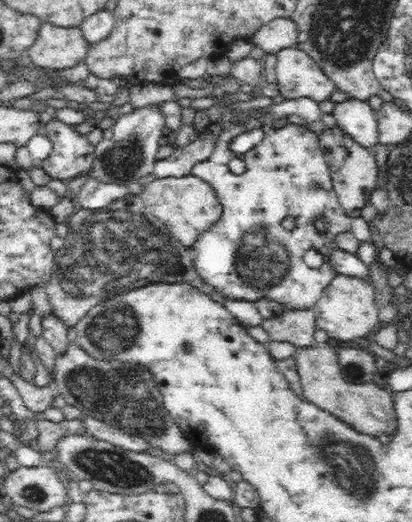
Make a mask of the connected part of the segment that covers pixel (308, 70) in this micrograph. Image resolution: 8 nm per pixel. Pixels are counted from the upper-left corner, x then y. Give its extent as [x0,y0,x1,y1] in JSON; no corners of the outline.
[277,46,335,103]

